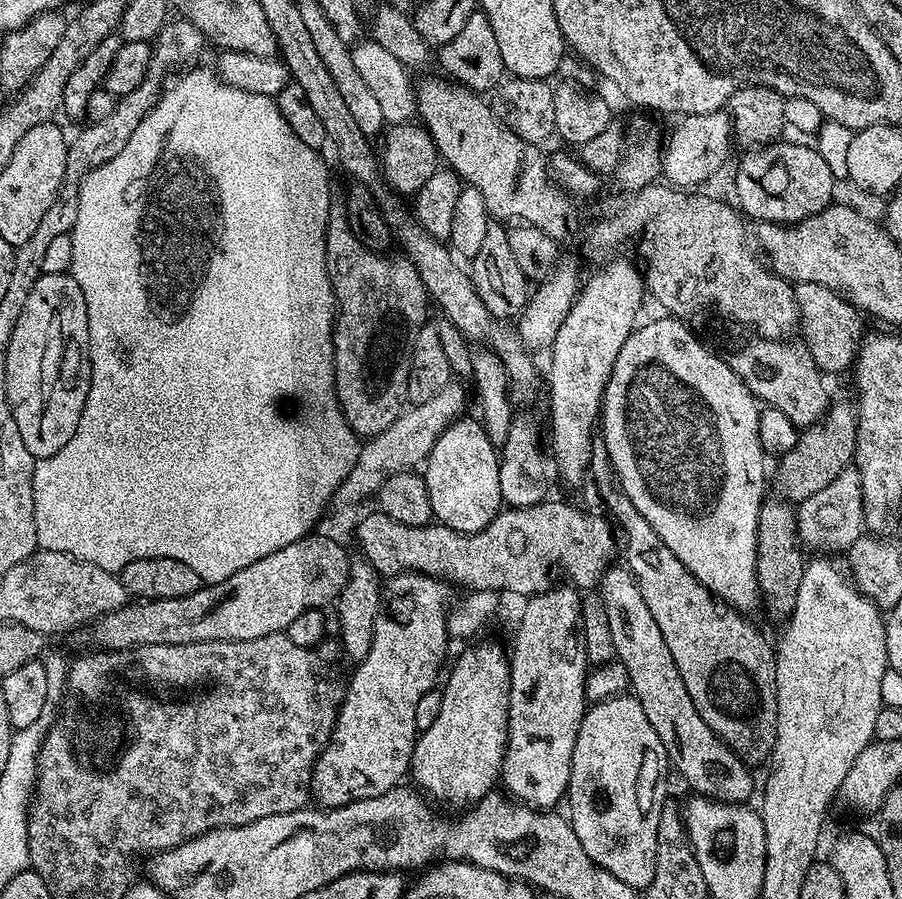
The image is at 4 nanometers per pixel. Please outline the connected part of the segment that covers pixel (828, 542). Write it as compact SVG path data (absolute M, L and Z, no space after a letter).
M854 466L842 470L830 486L818 490L818 494L810 494L810 498L799 501L795 509L797 518L797 534L799 542L805 549L829 548L836 552L851 548L854 541L865 535L864 526L864 495L860 472Z

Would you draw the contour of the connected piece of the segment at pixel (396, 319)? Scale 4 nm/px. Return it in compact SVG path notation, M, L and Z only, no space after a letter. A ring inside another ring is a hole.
M333 202L326 226L326 270L336 299L336 323L332 326L336 397L346 422L361 438L377 436L389 428L409 403L412 344L418 338L418 330L430 320L430 297L418 270L407 258L399 259L387 260L379 251L362 246L350 230L343 203Z

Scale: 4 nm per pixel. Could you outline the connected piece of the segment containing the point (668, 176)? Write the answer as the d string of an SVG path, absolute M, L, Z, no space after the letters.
M721 110L710 114L685 116L668 140L668 149L662 152L662 176L671 187L681 190L696 190L699 184L707 182L720 172L720 167L728 160L734 149L732 117Z

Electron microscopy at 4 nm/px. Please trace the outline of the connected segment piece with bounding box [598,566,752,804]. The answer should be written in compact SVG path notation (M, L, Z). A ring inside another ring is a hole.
M627 567L607 568L600 579L598 594L606 606L616 659L626 666L631 695L642 706L658 738L662 738L669 765L680 771L681 778L697 796L707 796L709 801L722 804L751 801L749 765L718 739L706 722L702 722L702 714L698 714L694 698L690 698L686 682L682 682L682 674L678 674L678 666L674 666L674 654L670 654L666 641L662 639L662 630L658 630L658 622L654 622L654 614L650 614L646 601L642 599L642 590L638 590L638 582Z

